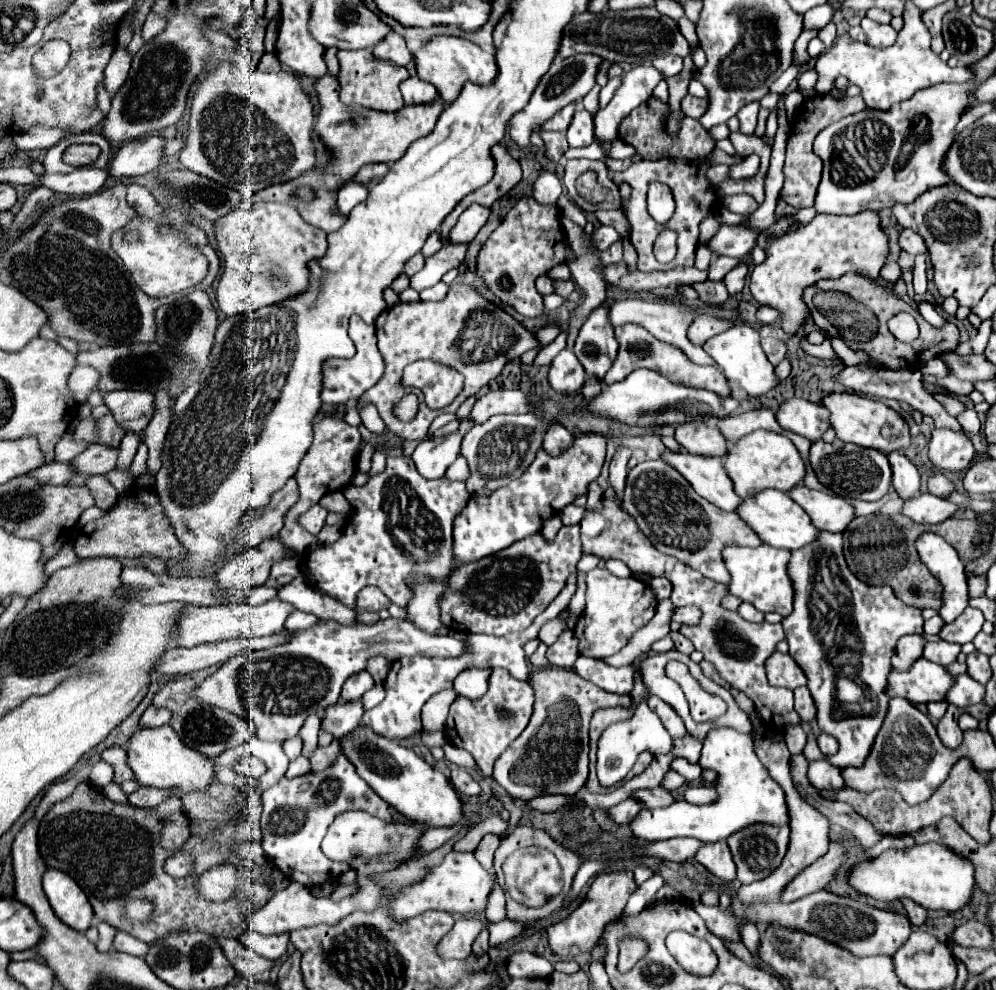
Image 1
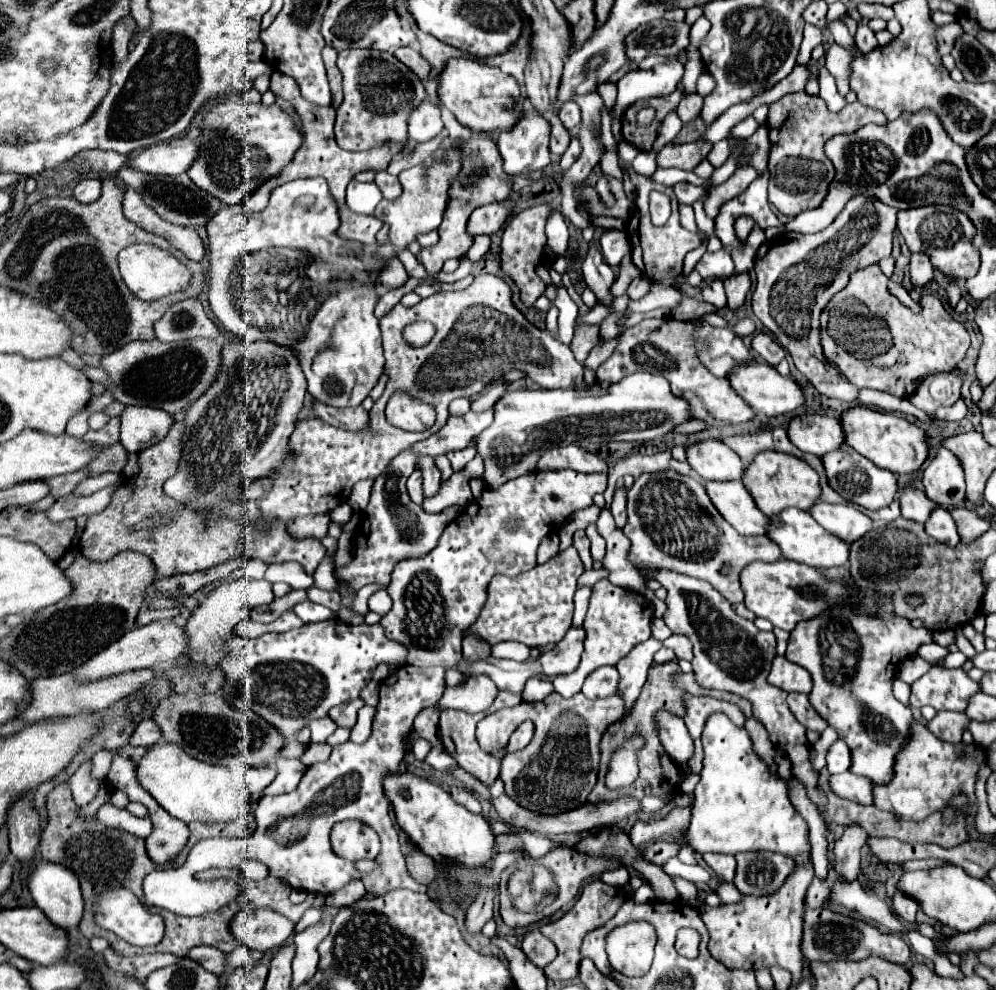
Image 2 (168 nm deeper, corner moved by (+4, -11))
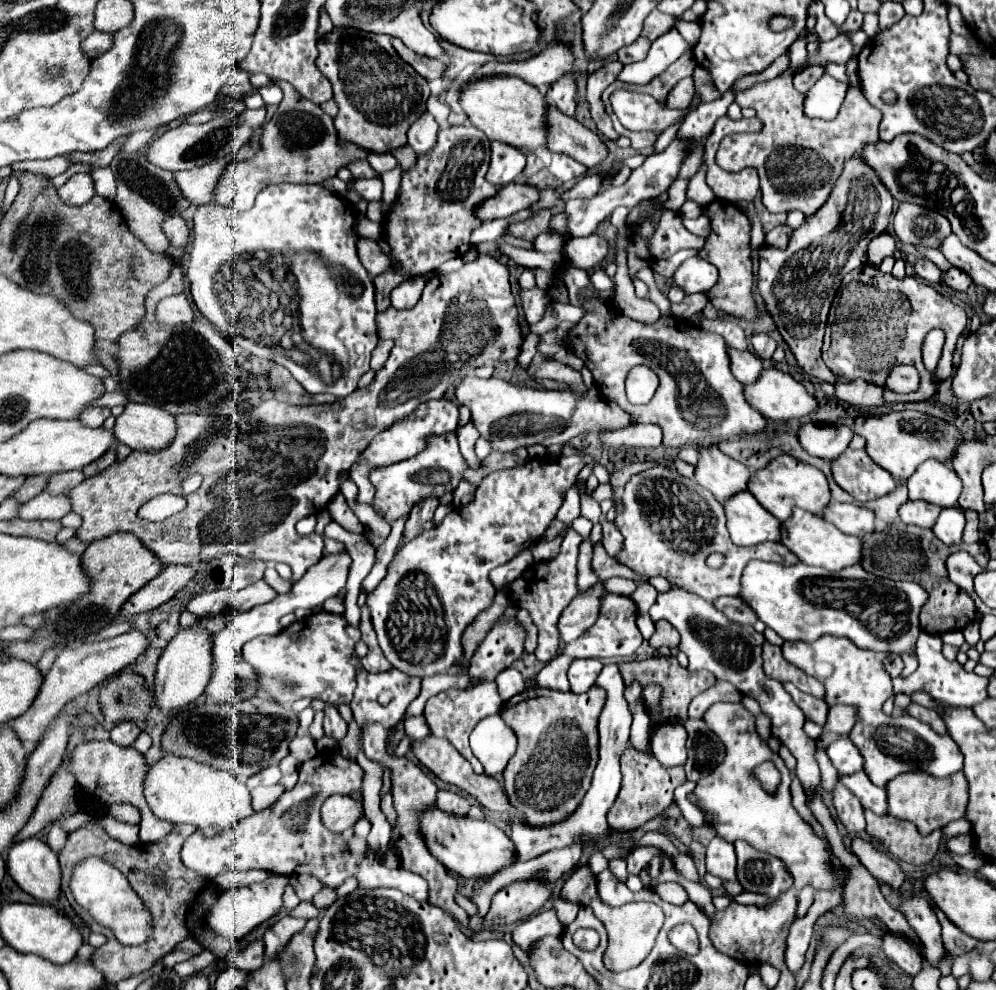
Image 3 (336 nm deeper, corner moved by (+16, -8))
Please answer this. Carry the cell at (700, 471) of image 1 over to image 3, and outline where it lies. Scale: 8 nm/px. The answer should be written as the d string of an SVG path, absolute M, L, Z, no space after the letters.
M748 490L736 492L722 502L726 512L726 528L736 546L752 546L766 540L780 542L780 520L756 504Z

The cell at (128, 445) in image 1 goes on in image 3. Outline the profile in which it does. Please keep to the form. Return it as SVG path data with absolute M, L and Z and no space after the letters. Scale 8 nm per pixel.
M40 492L40 496L34 496L30 502L20 506L18 518L24 520L60 520L64 514L72 510L70 498L66 494L54 496L50 492Z

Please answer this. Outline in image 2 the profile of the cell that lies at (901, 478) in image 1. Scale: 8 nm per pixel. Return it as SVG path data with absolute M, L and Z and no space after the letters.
M904 489L900 493L900 507L902 507L902 517L910 519L910 521L918 521L918 523L926 523L928 515L938 507L936 503L932 503L924 491L918 489Z

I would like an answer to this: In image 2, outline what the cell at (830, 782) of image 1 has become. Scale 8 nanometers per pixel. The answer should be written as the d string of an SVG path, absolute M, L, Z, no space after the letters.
M848 771L842 775L832 775L830 785L838 797L850 799L850 801L860 803L860 805L872 805L874 803L874 795L872 795L874 783L868 777L860 777L860 775L854 775Z

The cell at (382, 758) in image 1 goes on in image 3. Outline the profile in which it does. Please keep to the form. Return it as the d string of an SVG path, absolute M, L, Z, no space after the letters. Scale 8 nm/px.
M432 806L420 812L420 832L424 836L428 852L436 856L436 860L440 860L448 870L464 878L496 874L514 858L512 840L496 824L490 824L488 820L474 820L468 814L450 814Z

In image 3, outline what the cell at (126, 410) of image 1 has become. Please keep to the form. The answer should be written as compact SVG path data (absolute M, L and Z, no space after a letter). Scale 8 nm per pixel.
M126 404L124 412L116 418L114 436L120 444L130 446L132 450L162 450L166 448L174 436L176 436L176 424L174 416L164 412L162 408L150 406L150 404Z

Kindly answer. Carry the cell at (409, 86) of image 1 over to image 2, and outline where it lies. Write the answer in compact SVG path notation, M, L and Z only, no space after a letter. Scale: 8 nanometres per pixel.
M424 101L420 107L416 107L412 111L408 133L414 143L424 143L424 141L430 141L432 137L436 137L442 131L442 127L444 127L444 123L442 123L440 107L432 105L430 101Z

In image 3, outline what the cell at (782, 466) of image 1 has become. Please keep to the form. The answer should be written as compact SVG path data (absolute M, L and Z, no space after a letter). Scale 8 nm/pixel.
M788 454L776 456L762 470L754 472L748 482L748 490L758 500L758 504L764 506L778 520L786 520L794 506L804 508L812 514L822 514L824 506L830 502L830 490L828 490L826 476L818 468L808 466Z

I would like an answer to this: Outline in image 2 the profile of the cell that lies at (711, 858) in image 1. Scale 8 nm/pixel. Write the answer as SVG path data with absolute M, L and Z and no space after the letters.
M706 853L704 861L720 875L726 877L728 883L732 883L734 875L736 875L736 859L734 855L720 855L720 853Z

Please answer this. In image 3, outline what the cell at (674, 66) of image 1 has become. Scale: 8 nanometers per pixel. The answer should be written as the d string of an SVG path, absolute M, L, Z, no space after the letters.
M638 38L634 44L630 44L628 48L622 48L618 52L618 60L622 64L630 64L630 62L638 62L642 60L646 54L648 54L648 48L650 48L650 42L644 40L644 38Z

